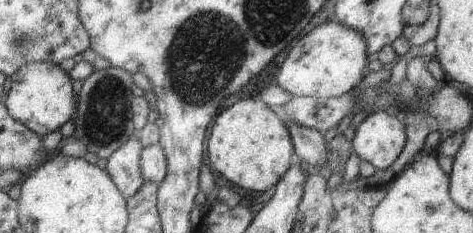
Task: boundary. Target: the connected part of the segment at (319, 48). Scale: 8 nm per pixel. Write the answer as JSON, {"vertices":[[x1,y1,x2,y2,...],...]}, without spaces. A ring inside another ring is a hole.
{"vertices":[[328,21,313,28,290,48,275,73,274,82,282,90,299,97,337,97,358,86,369,72,369,60,360,32,340,22]]}

